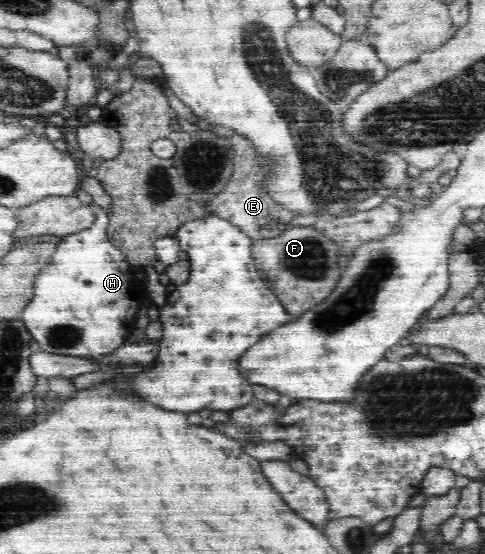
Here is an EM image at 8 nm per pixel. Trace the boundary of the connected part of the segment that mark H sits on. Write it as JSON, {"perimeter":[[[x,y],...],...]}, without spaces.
{"perimeter":[[[103,209],[97,210],[95,220],[89,224],[87,228],[79,229],[77,232],[69,233],[61,238],[60,242],[56,244],[50,260],[47,261],[49,264],[45,264],[43,268],[39,268],[39,272],[35,272],[35,276],[33,276],[33,286],[31,286],[33,294],[31,294],[29,302],[27,302],[25,308],[21,310],[18,317],[26,324],[26,327],[32,334],[32,338],[40,345],[40,349],[45,352],[68,353],[71,356],[101,356],[103,352],[109,352],[111,348],[117,348],[117,344],[123,342],[129,329],[134,325],[137,319],[139,302],[133,295],[133,279],[136,272],[133,270],[133,266],[126,261],[126,257],[120,248],[113,246],[109,242],[109,239],[107,239],[107,222],[109,222],[109,219],[106,218],[105,211],[103,211]]]}

